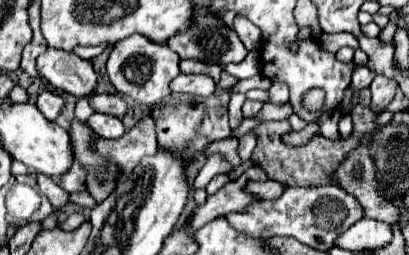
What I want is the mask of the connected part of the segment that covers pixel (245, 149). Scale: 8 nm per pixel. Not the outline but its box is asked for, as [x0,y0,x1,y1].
[238,131,256,163]

